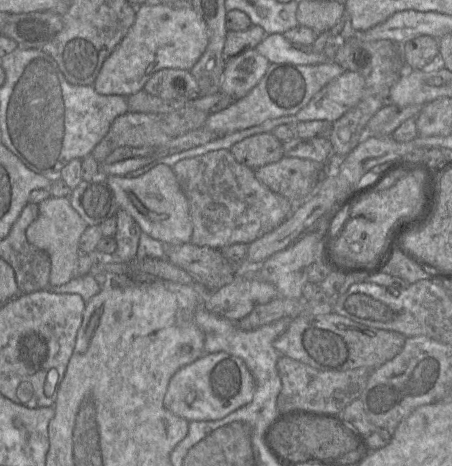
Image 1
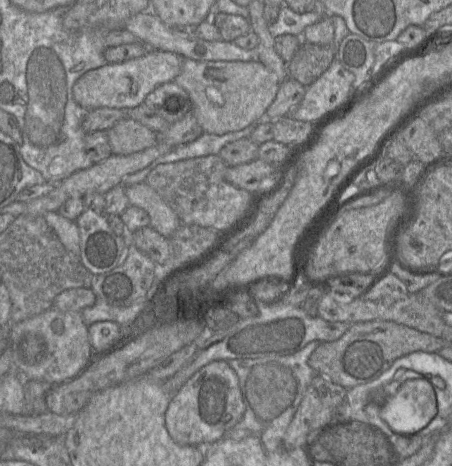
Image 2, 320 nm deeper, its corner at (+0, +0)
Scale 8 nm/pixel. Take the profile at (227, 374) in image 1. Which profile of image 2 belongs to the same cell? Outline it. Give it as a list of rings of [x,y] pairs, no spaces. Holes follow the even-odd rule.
[[[218,360],[198,370],[172,396],[165,413],[165,426],[177,444],[204,448],[221,439],[242,419],[244,413],[237,374],[226,361]]]

